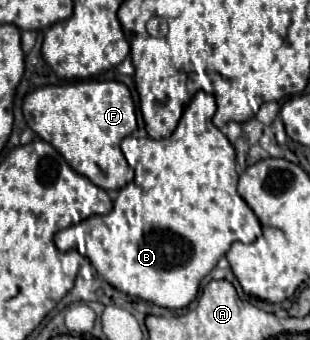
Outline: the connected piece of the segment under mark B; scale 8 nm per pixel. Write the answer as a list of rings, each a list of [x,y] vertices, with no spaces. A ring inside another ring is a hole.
[[[197,92],[191,104],[185,108],[177,130],[169,138],[146,140],[127,136],[120,147],[127,163],[135,170],[135,184],[129,184],[121,190],[123,196],[115,198],[113,210],[109,214],[91,216],[69,226],[67,230],[59,230],[55,234],[55,244],[59,251],[77,250],[91,260],[93,268],[103,280],[129,296],[151,300],[153,304],[171,310],[189,306],[199,292],[199,282],[217,266],[217,260],[225,256],[237,238],[241,242],[253,242],[261,236],[261,224],[255,212],[237,192],[239,175],[235,168],[235,150],[225,134],[211,122],[215,112],[215,96]],[[147,172],[155,176],[155,184],[151,178],[147,178]],[[219,174],[227,174],[227,186],[221,184],[223,176]]]

